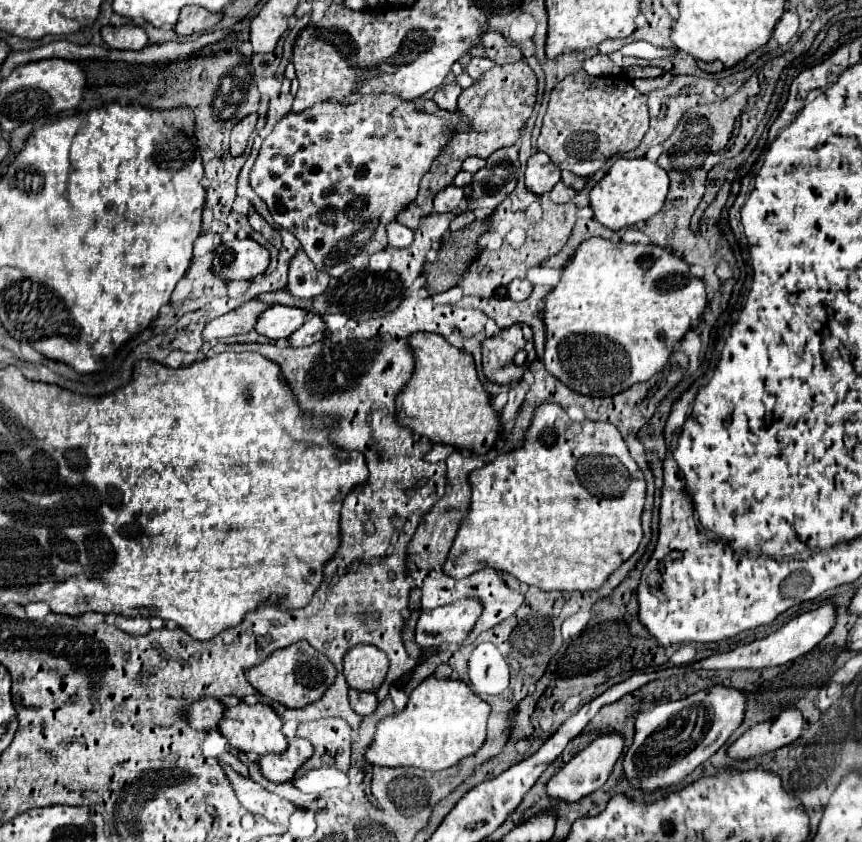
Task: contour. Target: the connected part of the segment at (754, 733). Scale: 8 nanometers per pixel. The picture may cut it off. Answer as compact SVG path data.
M789 707L783 709L775 719L761 721L747 729L729 749L727 753L735 759L747 759L753 755L763 755L775 751L783 745L795 741L803 731L803 715L799 709Z

